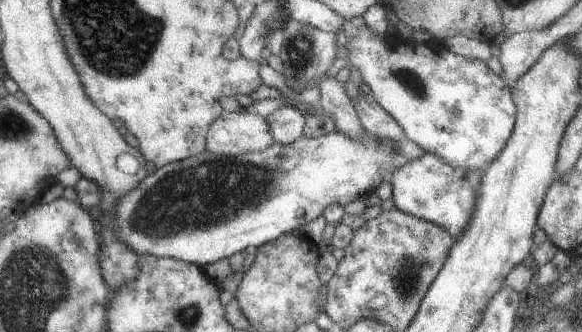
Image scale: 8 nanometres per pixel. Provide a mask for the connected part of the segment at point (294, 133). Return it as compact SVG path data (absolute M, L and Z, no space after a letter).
M284 105L282 109L274 111L268 115L268 127L274 139L274 145L290 145L296 139L300 139L302 135L302 127L304 127L304 119L308 113L298 111L296 107Z

